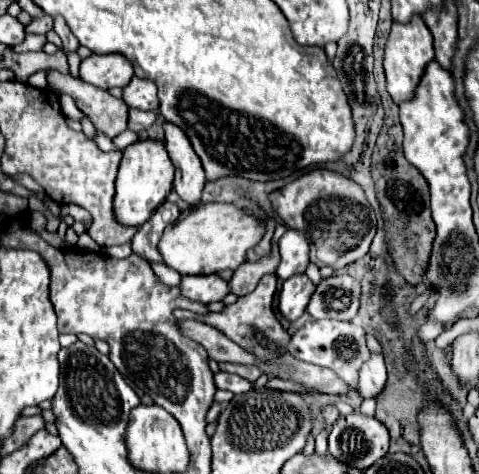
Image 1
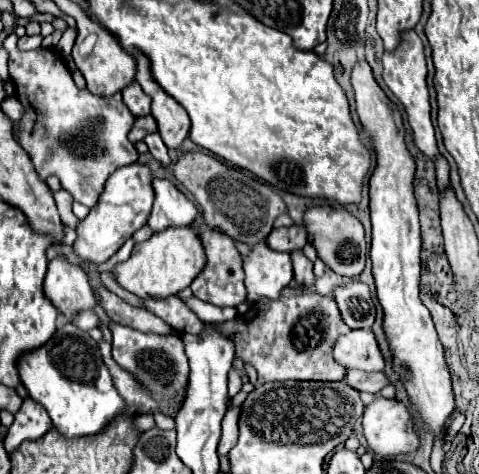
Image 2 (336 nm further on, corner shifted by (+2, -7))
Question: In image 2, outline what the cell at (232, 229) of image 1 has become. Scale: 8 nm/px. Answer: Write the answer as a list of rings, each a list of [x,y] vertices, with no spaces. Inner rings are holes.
[[[168,227],[154,233],[148,241],[136,243],[128,261],[114,267],[116,281],[138,297],[170,297],[190,287],[196,275],[204,269],[206,255],[202,241],[192,227]]]

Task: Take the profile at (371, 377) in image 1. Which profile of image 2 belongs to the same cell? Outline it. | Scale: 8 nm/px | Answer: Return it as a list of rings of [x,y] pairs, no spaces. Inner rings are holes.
[[[376,395],[374,401],[364,409],[362,429],[368,447],[382,457],[398,457],[418,447],[412,415],[396,399]]]

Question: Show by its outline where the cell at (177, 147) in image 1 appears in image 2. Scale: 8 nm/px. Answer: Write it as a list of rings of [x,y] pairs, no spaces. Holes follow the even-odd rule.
[[[136,55],[136,63],[138,63],[136,81],[140,83],[142,91],[148,97],[152,97],[152,117],[158,123],[158,133],[162,135],[164,143],[170,149],[180,149],[190,131],[188,113],[184,111],[184,107],[180,107],[180,103],[176,103],[176,99],[172,99],[164,91],[160,91],[156,87],[156,83],[152,83],[152,79],[148,79],[148,63],[144,63],[144,59],[140,59],[140,55]]]

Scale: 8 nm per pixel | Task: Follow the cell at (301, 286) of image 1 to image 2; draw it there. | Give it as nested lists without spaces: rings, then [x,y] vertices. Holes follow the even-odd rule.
[[[296,251],[296,253],[292,253],[292,263],[294,263],[294,279],[296,279],[298,287],[312,289],[314,281],[316,281],[316,277],[312,273],[312,261],[308,261],[302,251]]]

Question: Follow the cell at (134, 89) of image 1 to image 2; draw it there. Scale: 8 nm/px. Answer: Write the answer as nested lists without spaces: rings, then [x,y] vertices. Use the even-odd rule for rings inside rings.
[[[132,81],[128,87],[122,89],[122,97],[124,97],[126,107],[132,111],[132,115],[136,117],[150,115],[150,99],[148,95],[144,95],[142,87],[136,81]]]

